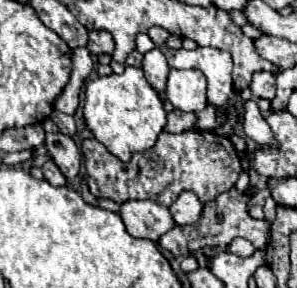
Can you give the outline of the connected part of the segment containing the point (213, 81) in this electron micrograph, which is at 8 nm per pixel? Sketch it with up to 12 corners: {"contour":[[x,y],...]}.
{"contour":[[217,48],[165,50],[169,66],[197,68],[207,78],[207,104],[223,122],[233,136],[241,112],[231,104],[233,60]]}

